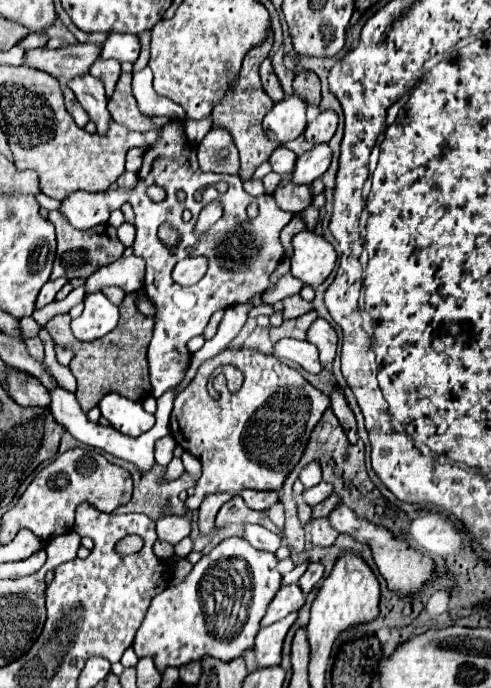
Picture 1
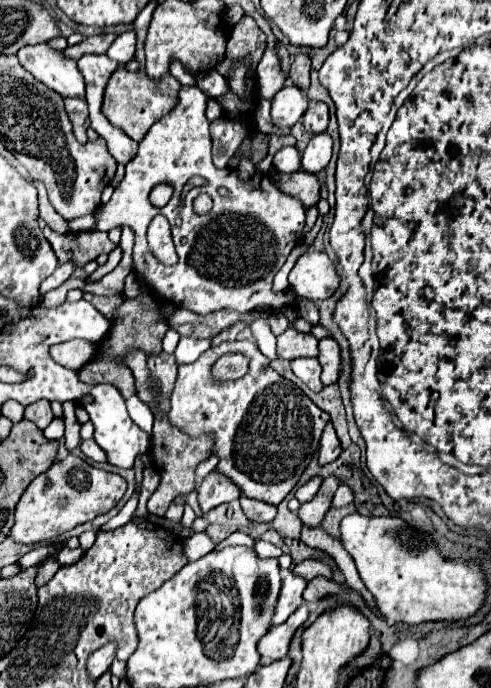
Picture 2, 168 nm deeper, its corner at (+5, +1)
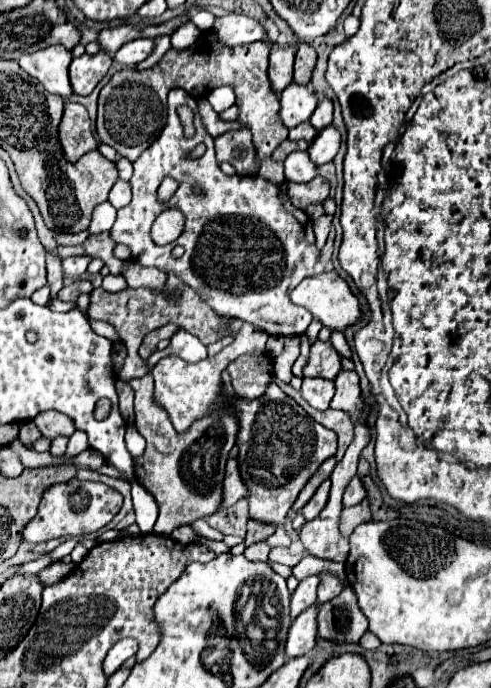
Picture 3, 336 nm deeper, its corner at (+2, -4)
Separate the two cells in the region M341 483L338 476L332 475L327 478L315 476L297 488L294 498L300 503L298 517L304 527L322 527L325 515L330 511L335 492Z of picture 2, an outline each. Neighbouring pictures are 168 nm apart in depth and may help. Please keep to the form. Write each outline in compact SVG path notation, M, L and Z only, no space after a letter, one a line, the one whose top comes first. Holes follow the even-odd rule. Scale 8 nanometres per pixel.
M332 475L324 478L314 499L300 505L298 517L304 527L322 527L325 515L327 511L330 511L335 492L341 483L338 476Z
M315 476L297 488L294 498L298 500L300 505L306 502L310 502L311 499L314 499L314 496L317 494L321 483L323 482L323 479L324 478L322 477Z

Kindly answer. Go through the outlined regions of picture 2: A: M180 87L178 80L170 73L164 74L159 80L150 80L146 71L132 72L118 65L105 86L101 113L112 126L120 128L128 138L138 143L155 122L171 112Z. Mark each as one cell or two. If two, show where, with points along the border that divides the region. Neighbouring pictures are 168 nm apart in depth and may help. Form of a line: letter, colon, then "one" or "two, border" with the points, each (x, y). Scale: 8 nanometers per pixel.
A: one

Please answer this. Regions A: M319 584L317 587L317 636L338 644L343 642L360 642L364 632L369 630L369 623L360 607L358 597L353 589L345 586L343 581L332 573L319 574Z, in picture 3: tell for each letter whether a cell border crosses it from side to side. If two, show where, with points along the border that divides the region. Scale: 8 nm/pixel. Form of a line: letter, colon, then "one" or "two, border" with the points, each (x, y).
A: two, border (345, 586), (332, 598), (323, 602), (317, 602)

